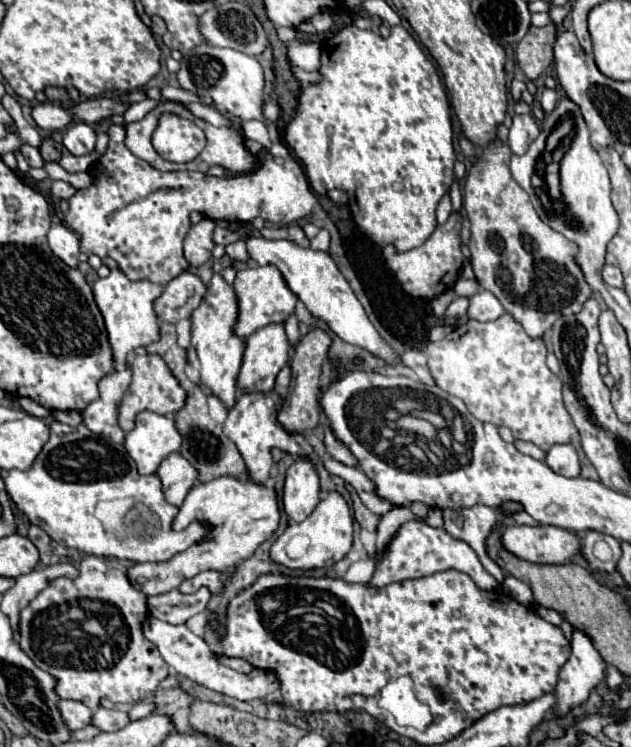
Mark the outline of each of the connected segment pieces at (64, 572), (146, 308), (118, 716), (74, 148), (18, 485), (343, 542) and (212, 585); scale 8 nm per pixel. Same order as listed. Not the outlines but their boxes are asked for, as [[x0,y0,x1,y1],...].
[[2,563,78,631],[92,269,164,367],[92,707,128,731],[64,123,96,155],[4,421,206,563],[270,491,352,569],[178,571,228,595]]

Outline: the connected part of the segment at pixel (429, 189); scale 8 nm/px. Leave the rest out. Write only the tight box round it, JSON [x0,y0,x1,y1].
[286,25,454,253]

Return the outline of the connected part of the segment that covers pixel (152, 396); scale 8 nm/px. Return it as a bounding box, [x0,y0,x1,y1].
[118,355,186,433]

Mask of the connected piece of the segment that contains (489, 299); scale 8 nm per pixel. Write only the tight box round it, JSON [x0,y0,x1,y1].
[468,289,504,321]

